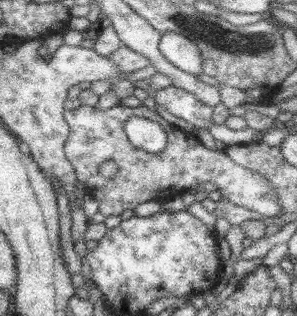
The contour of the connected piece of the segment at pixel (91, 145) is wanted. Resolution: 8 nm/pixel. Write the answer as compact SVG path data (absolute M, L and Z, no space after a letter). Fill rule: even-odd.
M119 104L114 105L112 108L101 110L101 109L95 109L91 106L79 106L79 108L75 108L72 110L65 109L62 113L63 120L65 124L67 124L68 128L68 134L67 139L65 140L65 145L63 145L63 156L65 156L65 160L71 164L71 168L73 168L73 175L75 176L75 179L79 182L83 182L84 188L85 188L85 194L87 194L89 197L93 198L93 200L97 201L98 204L98 212L101 214L101 216L107 217L107 216L117 216L118 214L121 214L124 210L132 210L134 209L138 204L141 204L143 202L147 201L155 201L155 200L167 200L169 196L175 196L175 195L181 195L183 192L188 191L190 188L201 186L204 182L213 182L215 184L216 190L220 192L221 199L226 201L228 204L231 204L232 206L240 207L242 211L247 213L249 216L254 217L260 217L261 219L264 219L265 221L270 221L271 218L273 218L278 213L278 200L276 199L275 191L273 190L273 187L270 186L269 181L267 181L262 175L253 173L252 171L246 170L245 168L242 168L241 166L235 165L224 153L223 151L211 151L207 150L207 148L204 148L200 142L195 138L189 138L187 139L187 136L185 136L184 131L179 132L180 130L177 130L177 132L167 132L167 146L163 148L163 151L159 153L145 153L142 151L139 151L138 149L135 149L127 140L125 137L125 134L123 133L123 124L127 119L131 118L133 114L141 114L141 112L137 112L137 110L143 110L145 112L145 108L143 108L143 105L141 108L126 108L125 106L121 106ZM103 162L113 162L115 166L117 166L117 173L115 173L115 177L105 180L101 178L101 175L99 175L99 166L103 164Z

